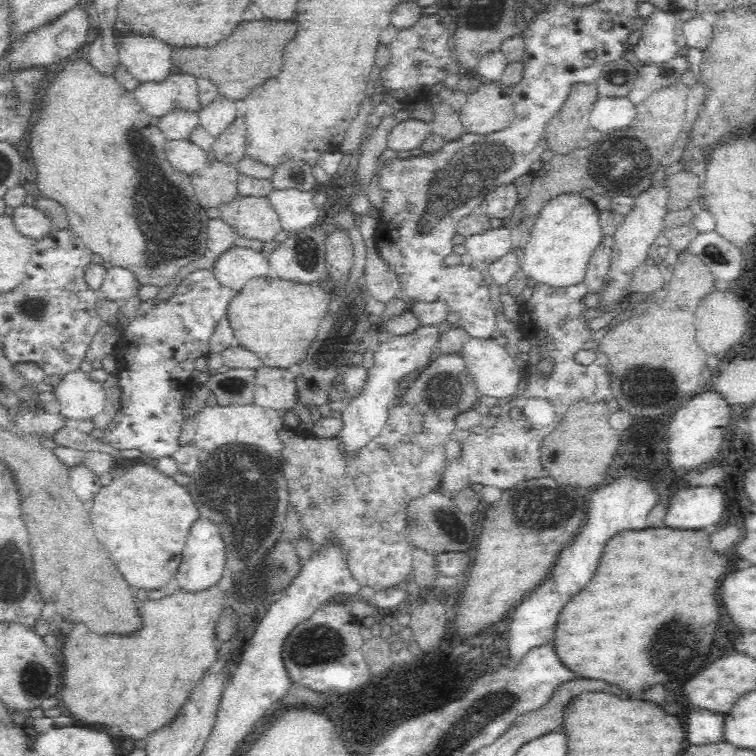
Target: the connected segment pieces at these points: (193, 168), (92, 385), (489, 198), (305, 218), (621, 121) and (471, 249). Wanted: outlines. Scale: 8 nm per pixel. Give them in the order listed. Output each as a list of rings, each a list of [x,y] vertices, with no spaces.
[[[189,138],[167,141],[166,155],[173,168],[185,175],[198,172],[207,162],[208,156],[203,148],[194,144]]]
[[[79,370],[62,376],[54,390],[60,401],[61,415],[74,425],[92,423],[94,416],[105,410],[103,385]]]
[[[514,183],[494,187],[481,199],[477,211],[486,213],[491,218],[503,219],[510,216],[518,204],[518,193]]]
[[[274,189],[267,194],[268,202],[279,216],[281,227],[286,232],[318,227],[325,211],[314,206],[314,195],[299,189]]]
[[[627,96],[598,97],[590,113],[591,126],[608,135],[628,127],[636,118],[636,104]]]
[[[510,226],[491,228],[480,234],[467,236],[463,246],[465,252],[473,258],[474,263],[494,262],[514,248],[511,241],[513,233],[514,229]]]

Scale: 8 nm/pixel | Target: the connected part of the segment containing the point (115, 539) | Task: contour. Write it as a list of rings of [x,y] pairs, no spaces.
[[[145,460],[126,467],[110,486],[104,486],[94,496],[90,516],[94,518],[98,540],[102,540],[102,546],[114,564],[118,564],[118,570],[134,588],[158,590],[168,584],[180,564],[186,536],[200,518],[192,496],[178,480],[178,477],[166,476]]]

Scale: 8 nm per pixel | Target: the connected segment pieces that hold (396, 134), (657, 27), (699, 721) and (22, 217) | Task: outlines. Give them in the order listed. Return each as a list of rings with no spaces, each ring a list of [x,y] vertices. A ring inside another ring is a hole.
[[[408,118],[393,127],[388,133],[386,143],[388,147],[397,152],[411,151],[418,148],[429,131],[429,123]]]
[[[656,9],[640,29],[641,37],[632,48],[631,54],[642,62],[666,62],[676,56],[679,48],[675,40],[678,33],[677,16],[672,10]]]
[[[692,708],[686,718],[686,738],[690,744],[703,745],[722,740],[724,716],[706,709]]]
[[[24,203],[17,206],[11,217],[16,230],[35,241],[48,235],[52,229],[47,214],[34,205],[28,206]]]

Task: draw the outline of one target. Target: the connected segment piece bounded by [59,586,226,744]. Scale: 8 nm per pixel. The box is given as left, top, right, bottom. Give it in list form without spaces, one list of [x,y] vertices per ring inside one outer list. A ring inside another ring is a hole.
[[[214,586],[214,588],[210,588],[210,592],[200,592],[200,594],[193,594],[192,596],[186,596],[186,592],[174,592],[168,598],[162,598],[162,600],[156,600],[156,602],[146,602],[144,608],[142,608],[142,618],[146,620],[146,628],[140,630],[140,632],[136,632],[136,634],[130,634],[130,636],[84,636],[84,634],[87,634],[87,632],[84,632],[84,625],[74,626],[73,631],[67,636],[61,654],[64,681],[59,697],[64,701],[64,706],[80,722],[84,722],[84,724],[102,724],[102,726],[108,726],[108,728],[114,728],[116,726],[124,738],[130,738],[130,740],[134,740],[138,744],[143,744],[156,731],[160,731],[164,727],[169,727],[179,715],[188,698],[190,698],[192,691],[196,688],[198,682],[200,682],[202,674],[206,672],[206,668],[217,659],[218,642],[214,640],[214,620],[218,618],[220,610],[224,608],[224,598],[226,596]]]

